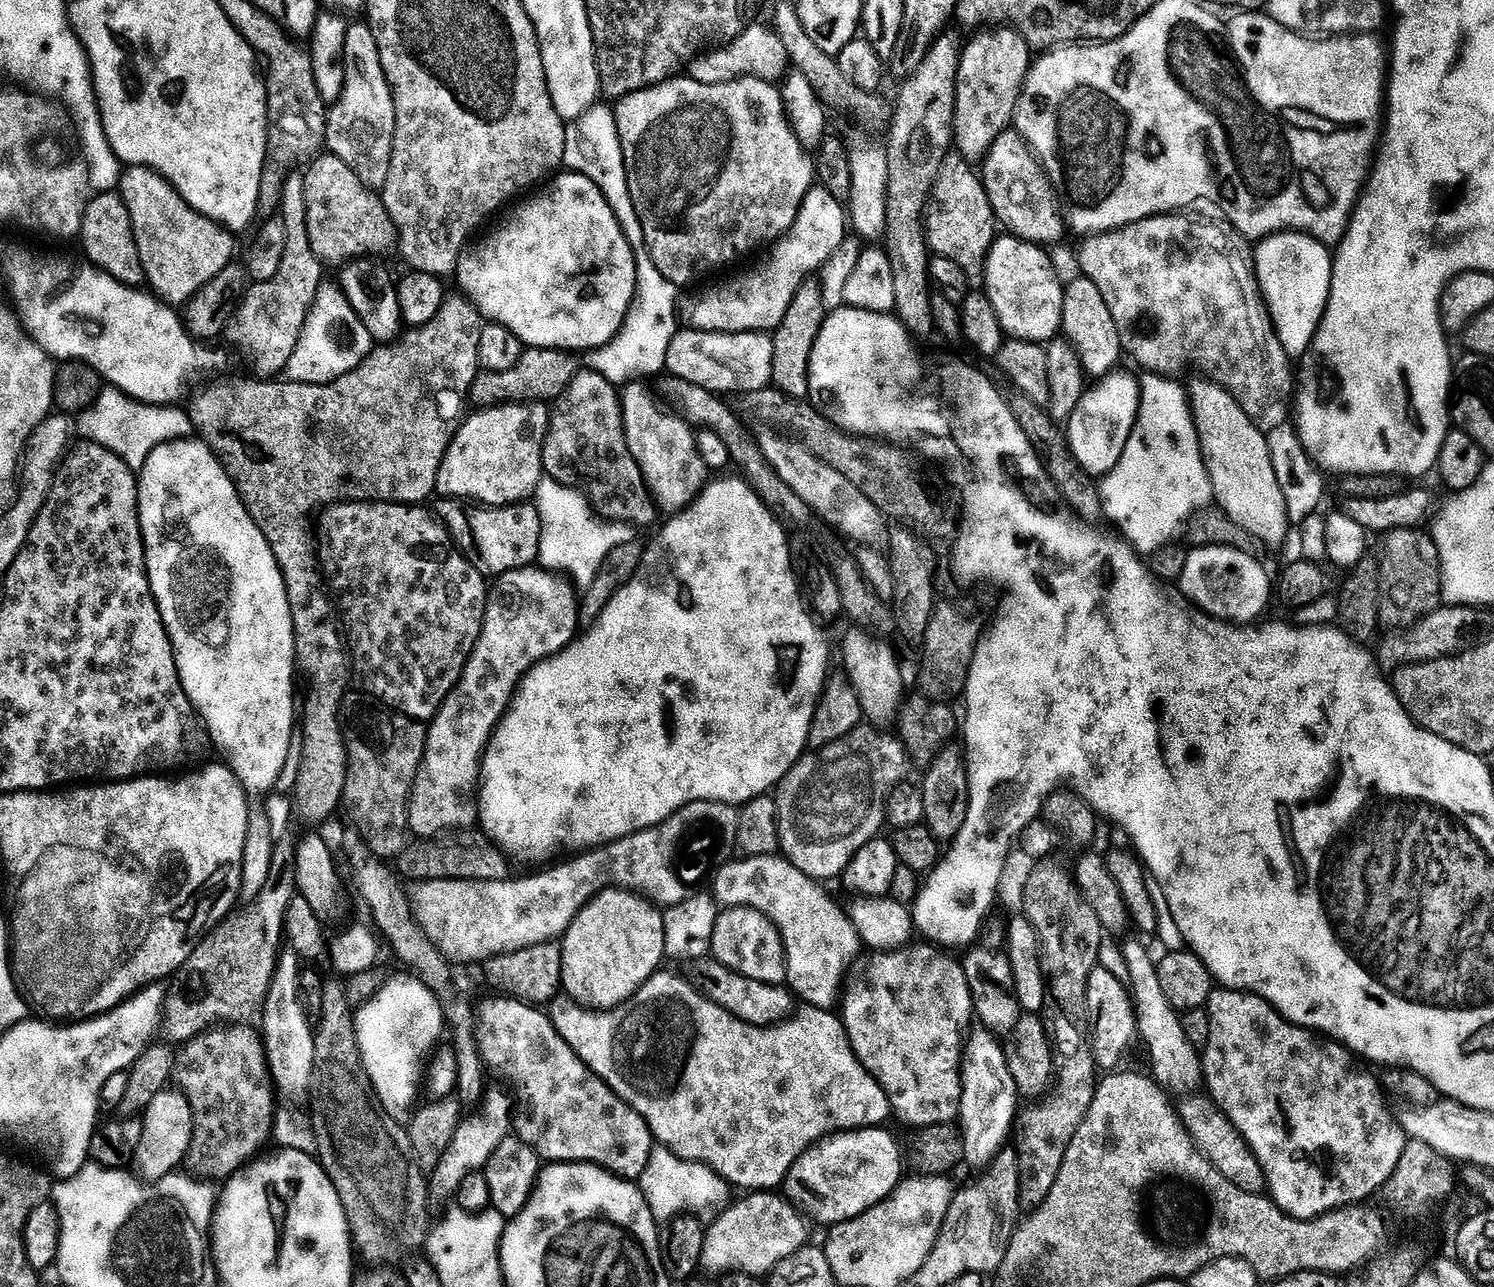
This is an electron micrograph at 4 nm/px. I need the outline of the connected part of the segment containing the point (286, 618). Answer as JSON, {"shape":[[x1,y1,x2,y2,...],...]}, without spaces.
{"shape":[[195,438,168,440,146,458,143,468,138,472,140,486,140,529,144,531,144,553,148,559,148,581,164,624,168,627,168,636,172,639,172,649,176,651,176,665,180,671,180,680,192,704,200,713,200,719,208,725,212,733,215,747,220,747,228,755,227,763,236,777,249,793,264,792,268,794,276,787,284,767,288,764,288,755,292,752,292,731,298,728,298,706,296,710,296,678,298,667,295,648,295,626,292,621,291,604,288,601,287,586,284,584,283,574,280,572,279,562,276,560,272,547,263,530,259,528,253,516,248,512,244,497,237,481,224,469,224,464,212,453,208,444,203,444]]}

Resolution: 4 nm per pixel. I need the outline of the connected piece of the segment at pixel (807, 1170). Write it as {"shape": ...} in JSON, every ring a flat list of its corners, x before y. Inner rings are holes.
{"shape":[[885,1127,840,1132,824,1137,804,1152,788,1171,784,1188,792,1196,801,1190,802,1184,814,1192,820,1201,814,1208,817,1220,827,1226,835,1226,853,1220,891,1195,903,1179,903,1160,897,1140],[840,1175,846,1180,838,1181]]}

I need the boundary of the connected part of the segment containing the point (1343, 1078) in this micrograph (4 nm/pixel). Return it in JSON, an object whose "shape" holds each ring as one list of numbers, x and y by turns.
{"shape":[[1221,987,1219,990,1216,990,1212,993,1212,995,1207,1000,1206,1012,1208,1012,1208,1020,1212,1023,1212,1037,1208,1040,1208,1049,1203,1049,1202,1052,1202,1080,1203,1083,1208,1083,1207,1091,1210,1093,1213,1100,1215,1100,1216,1104,1219,1106,1223,1112,1228,1115,1230,1118,1230,1122,1235,1128,1242,1133,1242,1135,1246,1138,1246,1142,1252,1147,1252,1153,1258,1158,1258,1162,1262,1166,1262,1170,1264,1171,1264,1176,1268,1180,1267,1191,1270,1193,1270,1199,1274,1201,1275,1204,1281,1208,1285,1214,1288,1216,1293,1216,1295,1220,1315,1220,1317,1217,1327,1214,1328,1212,1334,1211,1336,1208,1342,1208,1344,1205,1353,1205,1358,1204,1364,1201,1367,1201,1370,1197,1375,1194,1376,1191,1379,1190,1380,1187,1383,1186,1387,1180,1391,1181,1396,1174,1396,1167,1398,1166,1398,1162,1402,1158,1402,1154,1406,1150,1406,1146,1409,1142,1409,1136,1404,1132,1403,1126,1400,1125,1399,1119,1393,1114,1390,1109,1388,1109,1388,1104,1384,1101,1384,1092,1385,1089,1382,1087,1380,1089,1380,1084,1375,1080,1374,1077,1371,1076,1370,1073,1367,1072,1366,1069,1363,1068,1365,1065,1361,1063,1359,1059,1345,1045,1337,1042,1335,1039,1329,1038,1329,1040,1323,1040,1322,1037,1319,1036,1316,1032,1311,1032,1308,1028,1299,1028,1296,1024,1291,1024,1290,1021,1287,1020,1286,1017,1283,1016,1285,1013,1281,1011,1279,1007,1275,1008,1272,1004,1273,1001,1271,999,1258,996,1255,992,1249,992,1247,990,1241,990,1238,988,1226,988]]}

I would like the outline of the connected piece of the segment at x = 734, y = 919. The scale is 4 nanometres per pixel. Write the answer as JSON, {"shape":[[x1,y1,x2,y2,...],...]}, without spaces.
{"shape":[[724,908,721,911,718,922,714,926,711,955,716,962,724,964,725,967,748,979,757,979,758,982,779,986,788,979,788,957,784,954,784,939,780,937,776,926,753,908]]}

